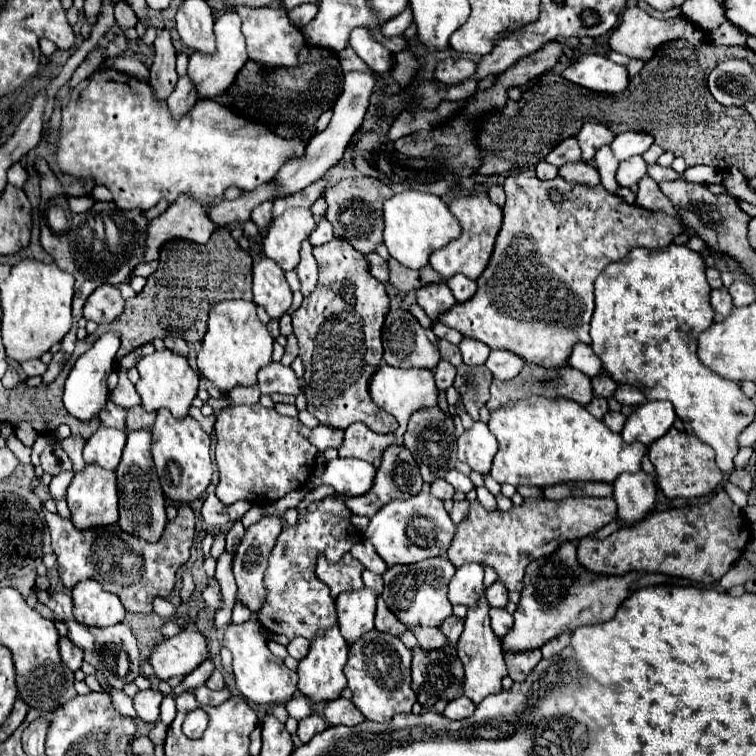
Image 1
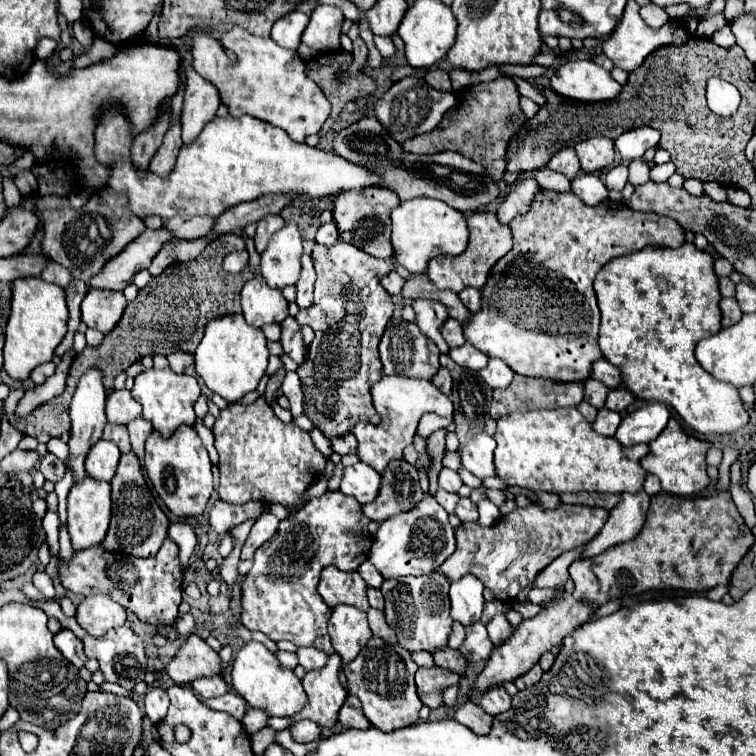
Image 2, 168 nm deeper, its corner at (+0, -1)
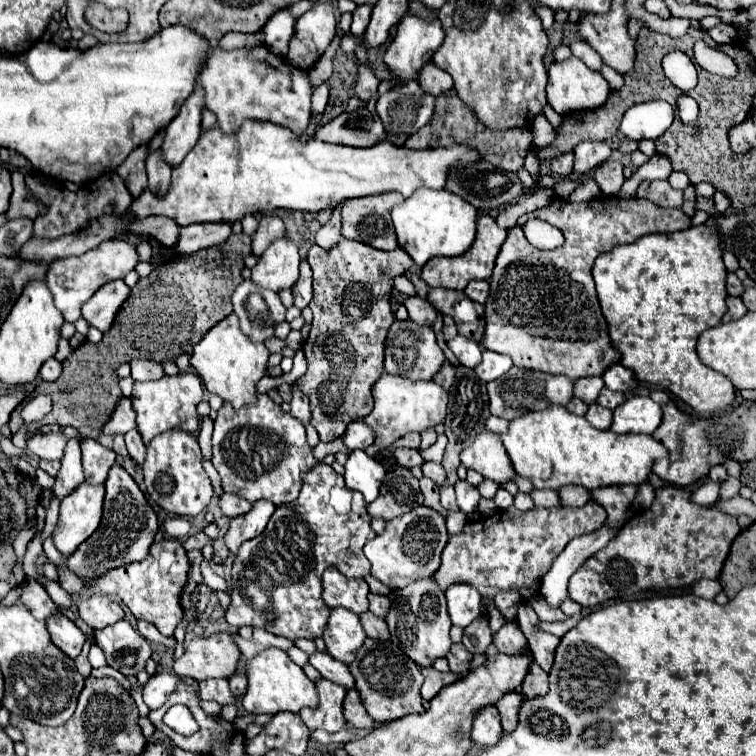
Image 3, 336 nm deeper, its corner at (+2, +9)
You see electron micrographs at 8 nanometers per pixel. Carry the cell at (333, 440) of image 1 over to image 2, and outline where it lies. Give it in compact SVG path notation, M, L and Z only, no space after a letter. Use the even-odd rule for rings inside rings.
M352 433L348 435L340 435L336 439L330 439L332 451L336 451L338 455L346 455L346 453L354 453L356 451L356 437L352 437Z

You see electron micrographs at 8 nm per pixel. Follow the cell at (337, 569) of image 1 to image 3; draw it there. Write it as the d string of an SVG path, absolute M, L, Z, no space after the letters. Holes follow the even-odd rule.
M336 567L324 571L324 601L328 607L344 607L356 615L368 611L368 585L362 579L344 577Z

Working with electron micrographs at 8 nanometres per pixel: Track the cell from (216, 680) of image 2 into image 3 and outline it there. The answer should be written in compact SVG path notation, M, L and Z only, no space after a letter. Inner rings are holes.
M206 679L206 681L200 681L198 695L204 701L218 701L220 705L234 703L232 691L228 687L228 679Z

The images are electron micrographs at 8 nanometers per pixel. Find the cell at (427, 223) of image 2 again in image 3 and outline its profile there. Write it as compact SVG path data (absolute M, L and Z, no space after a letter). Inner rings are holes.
M420 187L402 205L392 209L392 221L396 227L398 245L422 267L432 257L454 257L470 249L476 239L478 209L450 191L432 191Z

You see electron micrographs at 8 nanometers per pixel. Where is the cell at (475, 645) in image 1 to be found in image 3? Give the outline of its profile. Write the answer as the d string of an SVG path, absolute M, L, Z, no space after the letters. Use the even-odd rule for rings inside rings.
M506 693L502 697L502 701L496 703L496 709L500 711L500 717L502 717L502 729L504 733L512 733L514 731L514 725L518 723L518 709L522 705L524 697L518 695L518 693Z

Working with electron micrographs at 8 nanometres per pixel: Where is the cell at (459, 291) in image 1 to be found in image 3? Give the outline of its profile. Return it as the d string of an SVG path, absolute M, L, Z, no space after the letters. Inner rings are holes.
M470 281L468 283L468 287L464 289L464 293L472 299L472 301L476 301L476 303L486 303L486 297L488 297L488 291L490 291L490 285L488 285L488 281Z

